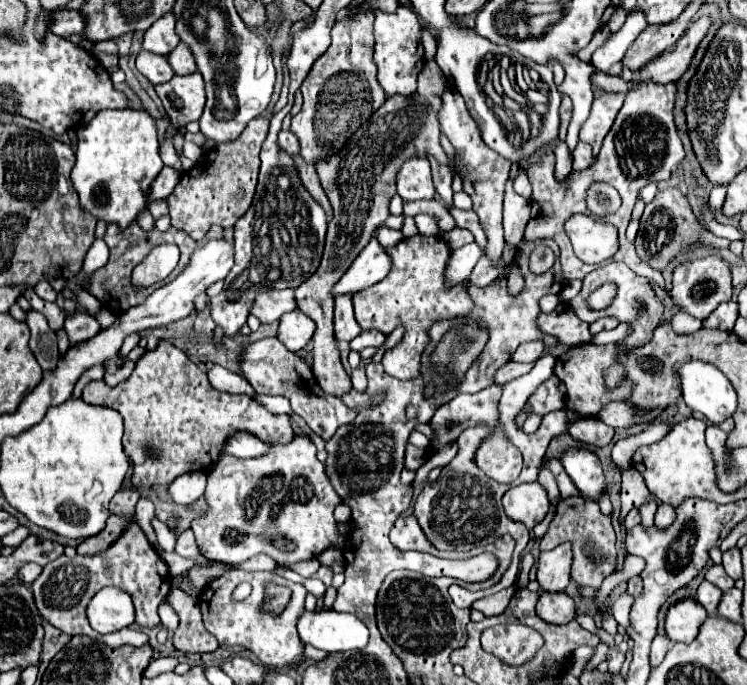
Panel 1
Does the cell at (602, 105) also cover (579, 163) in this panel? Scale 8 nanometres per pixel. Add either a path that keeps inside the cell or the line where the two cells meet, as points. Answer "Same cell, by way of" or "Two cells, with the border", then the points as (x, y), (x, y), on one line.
Two cells, with the border (580, 140), (584, 141), (585, 143), (588, 143), (592, 147), (592, 156), (595, 157)

